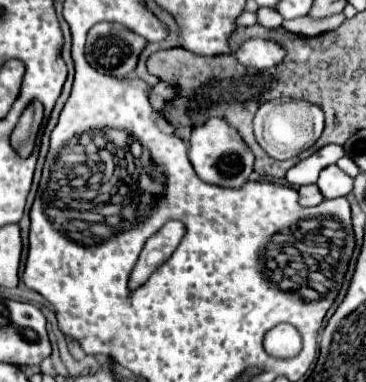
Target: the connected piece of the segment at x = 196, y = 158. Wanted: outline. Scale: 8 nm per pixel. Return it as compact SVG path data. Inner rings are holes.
M213 117L205 125L193 129L189 143L191 143L189 161L195 167L195 173L211 185L219 185L219 187L227 187L227 189L239 189L245 185L245 181L253 173L251 149L245 145L245 141L239 137L239 133L231 125L227 125L223 119Z

